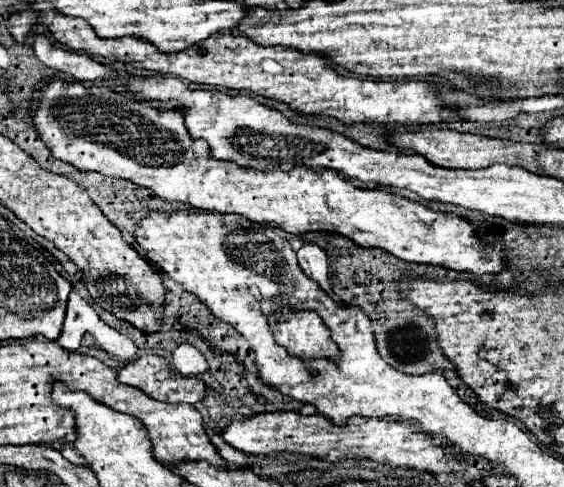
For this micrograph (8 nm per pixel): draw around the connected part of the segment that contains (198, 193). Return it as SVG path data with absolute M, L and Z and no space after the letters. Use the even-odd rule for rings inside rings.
M46 79L38 85L38 91L32 95L32 111L34 111L34 117L32 117L34 129L38 131L46 147L52 151L54 159L66 161L78 167L80 171L98 171L108 177L132 181L140 187L154 191L154 195L158 195L164 201L180 201L202 211L238 213L254 223L278 227L292 235L302 235L308 231L338 233L352 239L360 247L380 247L408 263L440 265L454 271L468 271L478 277L484 273L498 275L508 265L508 259L502 247L484 247L484 243L476 239L476 229L464 217L432 211L426 205L418 201L408 201L398 193L380 191L380 189L360 189L352 181L344 179L340 173L328 171L324 167L314 167L314 169L292 167L290 171L282 171L282 169L256 171L256 169L242 169L236 163L212 159L212 155L208 155L208 143L200 139L192 139L188 135L188 129L184 127L182 111L162 111L150 105L144 105L112 87L68 83L62 79Z

